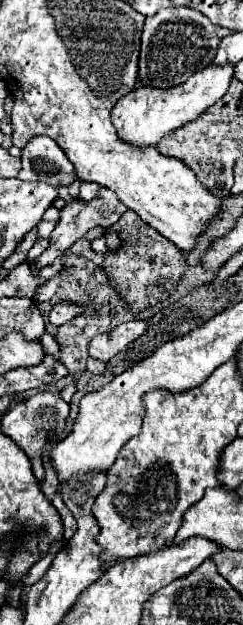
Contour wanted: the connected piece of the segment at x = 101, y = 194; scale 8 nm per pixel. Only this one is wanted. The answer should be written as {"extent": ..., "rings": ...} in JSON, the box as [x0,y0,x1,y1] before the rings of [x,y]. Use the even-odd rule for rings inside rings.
{"extent":[30,188,126,272],"rings":[[[100,188],[96,198],[90,200],[90,202],[80,202],[80,200],[72,200],[72,202],[66,202],[64,208],[60,210],[60,222],[56,224],[52,236],[50,236],[50,246],[36,258],[34,264],[30,264],[30,268],[34,272],[42,270],[44,266],[52,264],[58,256],[62,256],[78,238],[82,238],[90,228],[94,226],[104,226],[104,228],[110,228],[114,222],[118,222],[118,218],[126,212],[124,204],[118,200],[118,196],[114,196],[114,192],[110,188]]]}

